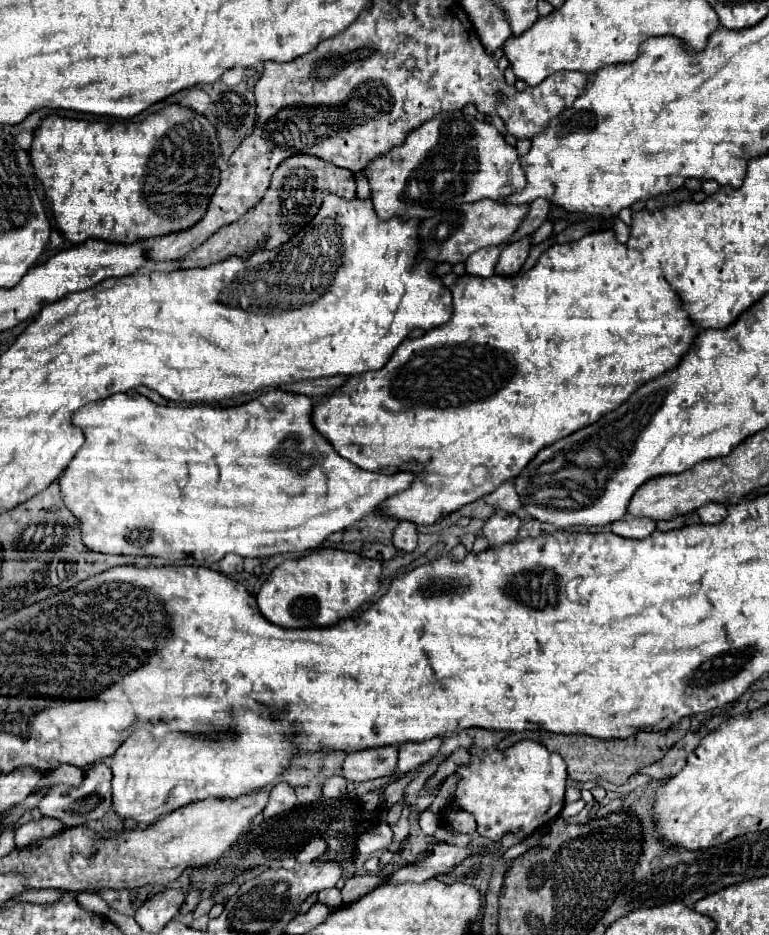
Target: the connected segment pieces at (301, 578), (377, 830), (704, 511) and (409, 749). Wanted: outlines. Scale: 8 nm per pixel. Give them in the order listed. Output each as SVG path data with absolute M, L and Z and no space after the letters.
M318 548L304 558L286 560L272 570L256 596L258 610L280 628L330 628L350 618L380 590L380 576L380 560L336 548Z
M381 823L358 838L358 852L372 854L377 850L387 848L394 842L394 836L388 824Z
M710 502L702 508L698 508L698 516L704 524L716 524L726 516L726 506L722 506L718 502Z
M430 738L422 742L406 742L400 746L400 758L398 758L398 772L406 774L420 764L432 760L442 746L442 738Z

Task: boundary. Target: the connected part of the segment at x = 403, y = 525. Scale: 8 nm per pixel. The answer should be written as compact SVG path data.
M400 520L396 530L392 532L392 544L402 552L412 552L418 542L418 524L410 524L410 520Z

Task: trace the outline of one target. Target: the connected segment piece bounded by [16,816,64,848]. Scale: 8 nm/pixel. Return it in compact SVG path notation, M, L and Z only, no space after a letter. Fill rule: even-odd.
M42 816L38 820L30 820L16 830L16 848L26 848L34 840L54 836L54 832L60 832L62 828L64 828L64 824L58 824L58 820L52 820L48 816Z

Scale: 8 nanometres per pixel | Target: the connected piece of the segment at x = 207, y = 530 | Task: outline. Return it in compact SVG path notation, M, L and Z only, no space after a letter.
M270 390L262 396L258 396L252 402L246 402L242 406L234 408L212 408L212 406L162 406L152 402L150 398L142 394L112 394L106 400L90 402L82 406L74 414L74 424L84 430L86 442L78 450L78 454L72 458L64 474L60 476L60 490L64 496L64 504L74 512L74 516L82 522L82 542L86 548L94 552L104 554L142 554L142 556L160 556L170 562L182 558L184 554L190 554L208 566L222 560L222 556L234 552L242 558L266 558L274 554L286 554L286 552L304 552L308 548L316 548L322 544L326 536L332 532L348 530L364 516L374 514L380 510L382 502L390 496L406 490L414 482L414 474L410 470L396 472L396 474L376 474L366 470L354 470L354 464L338 456L338 452L332 452L332 444L320 436L312 424L312 410L314 400L306 394L286 392L286 390Z

